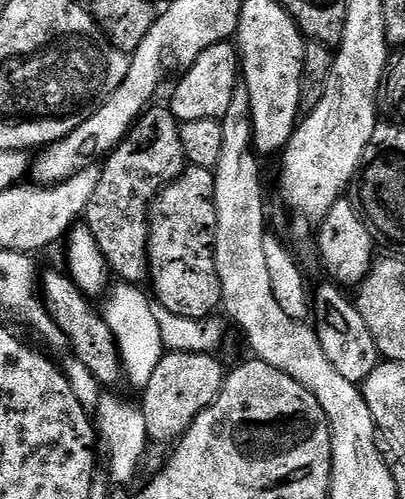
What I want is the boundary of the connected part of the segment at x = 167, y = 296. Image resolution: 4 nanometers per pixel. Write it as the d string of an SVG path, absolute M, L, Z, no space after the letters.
M188 164L177 180L171 180L171 182L158 193L156 199L152 201L152 207L148 214L148 280L150 281L150 285L152 284L150 292L156 302L162 303L163 306L166 306L167 310L170 310L171 313L176 314L181 318L206 319L221 307L220 283L218 282L216 267L214 266L216 211L214 210L214 202L212 201L214 198L214 180L212 174L213 169L211 168L203 168L197 164Z

